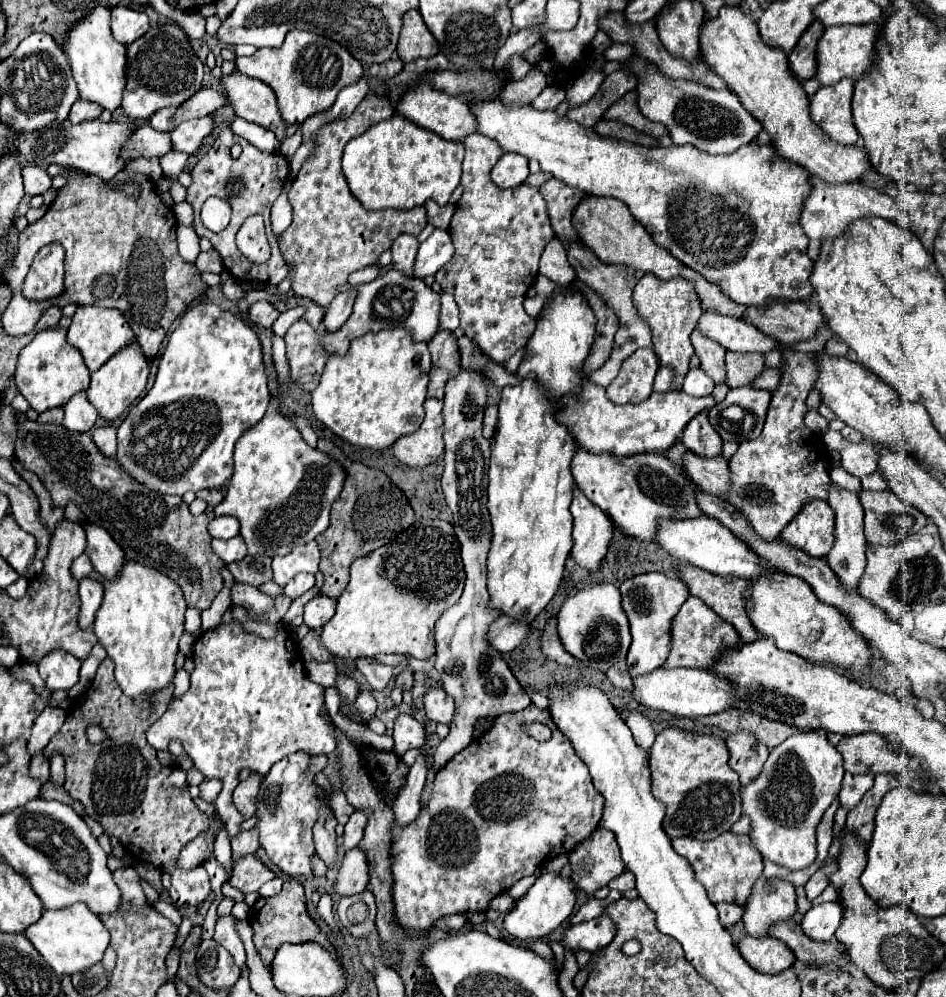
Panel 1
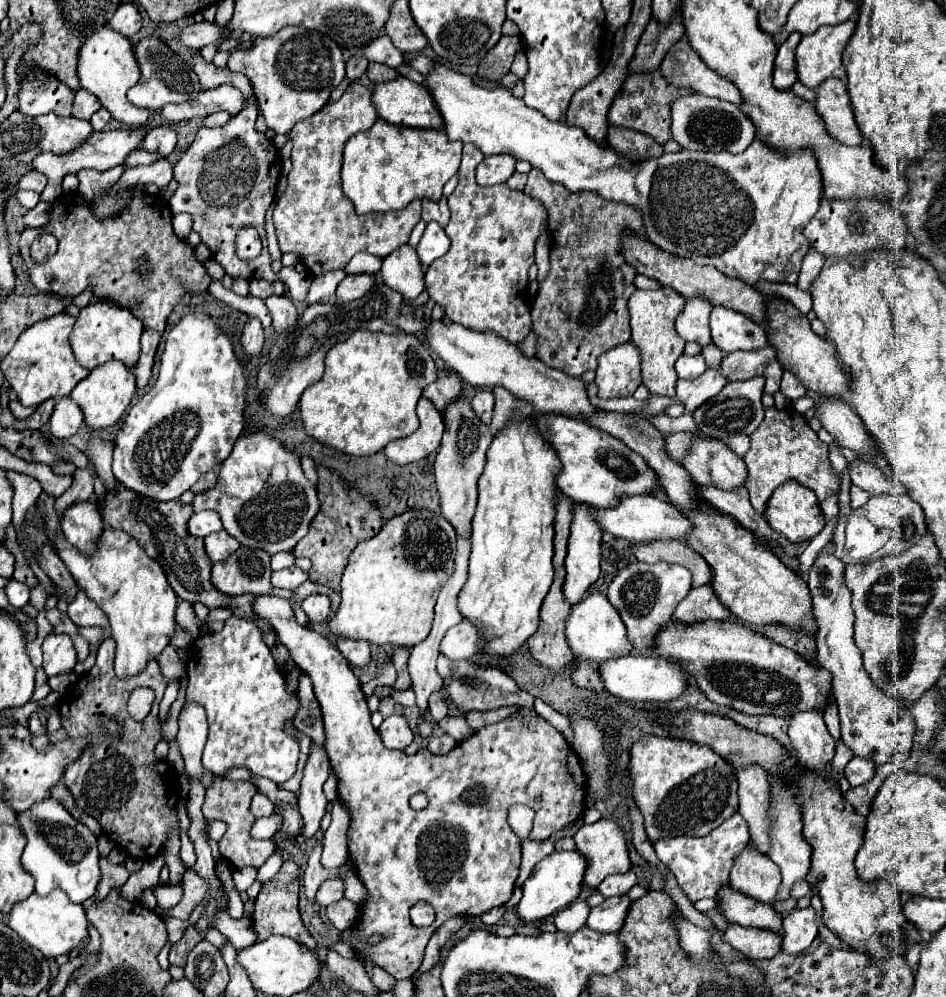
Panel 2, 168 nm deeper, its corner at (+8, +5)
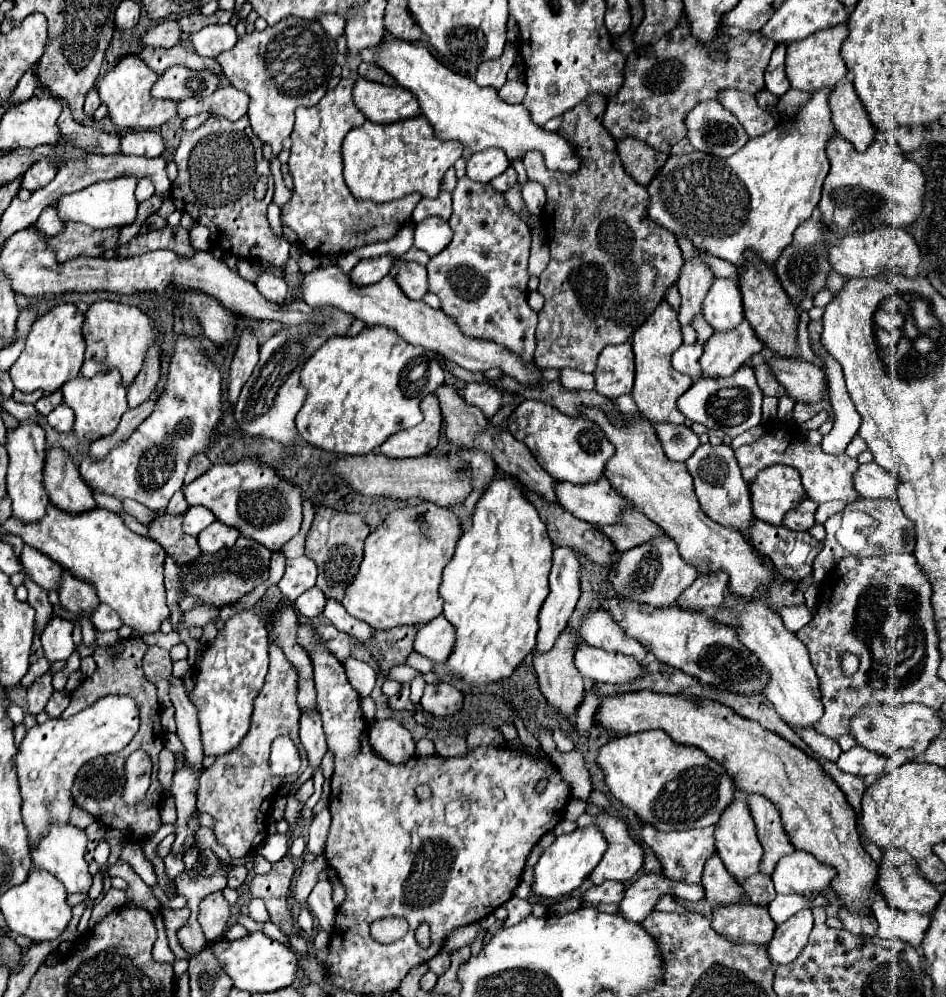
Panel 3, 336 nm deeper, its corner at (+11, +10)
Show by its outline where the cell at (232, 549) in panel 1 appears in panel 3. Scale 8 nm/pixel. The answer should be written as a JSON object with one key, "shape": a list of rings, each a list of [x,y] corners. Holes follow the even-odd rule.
{"shape":[[[214,521],[198,535],[198,545],[200,545],[202,553],[216,553],[224,547],[232,547],[238,537],[240,537],[240,533],[234,527]]]}

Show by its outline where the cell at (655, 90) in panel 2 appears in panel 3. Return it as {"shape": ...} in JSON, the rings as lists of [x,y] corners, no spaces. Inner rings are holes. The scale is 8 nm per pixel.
{"shape":[[[676,27],[674,31],[666,33],[666,37],[656,41],[654,45],[640,47],[626,57],[624,83],[618,89],[616,97],[608,99],[608,107],[602,117],[602,123],[616,141],[624,139],[624,137],[636,137],[636,139],[646,141],[654,149],[668,153],[676,141],[686,137],[684,117],[696,103],[700,103],[704,99],[716,99],[718,91],[722,91],[722,89],[740,89],[740,91],[748,91],[748,93],[762,91],[764,89],[764,69],[770,61],[774,47],[776,47],[776,43],[772,39],[762,37],[760,33],[740,33],[736,37],[718,39],[716,49],[722,51],[722,57],[710,57],[706,47],[702,47],[690,35],[688,27]]]}

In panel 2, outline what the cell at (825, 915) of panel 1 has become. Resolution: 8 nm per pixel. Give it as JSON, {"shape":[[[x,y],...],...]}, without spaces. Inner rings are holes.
{"shape":[[[809,906],[805,910],[795,908],[785,920],[783,920],[783,942],[781,950],[785,954],[799,954],[811,946],[811,942],[817,936],[817,922],[815,922],[815,910]]]}

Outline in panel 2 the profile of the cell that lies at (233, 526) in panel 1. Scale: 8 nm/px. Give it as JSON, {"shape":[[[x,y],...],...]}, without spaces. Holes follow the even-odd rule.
{"shape":[[[207,510],[207,512],[195,512],[191,518],[189,518],[189,532],[193,536],[199,536],[199,538],[205,538],[213,532],[219,532],[223,528],[219,516],[213,512],[213,510]]]}

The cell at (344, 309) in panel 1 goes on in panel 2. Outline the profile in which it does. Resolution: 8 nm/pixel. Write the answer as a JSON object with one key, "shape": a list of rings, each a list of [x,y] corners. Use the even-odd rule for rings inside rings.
{"shape":[[[355,274],[355,276],[345,276],[343,282],[339,284],[335,292],[335,302],[345,304],[351,300],[357,300],[365,296],[371,288],[375,286],[375,276],[373,274]]]}

